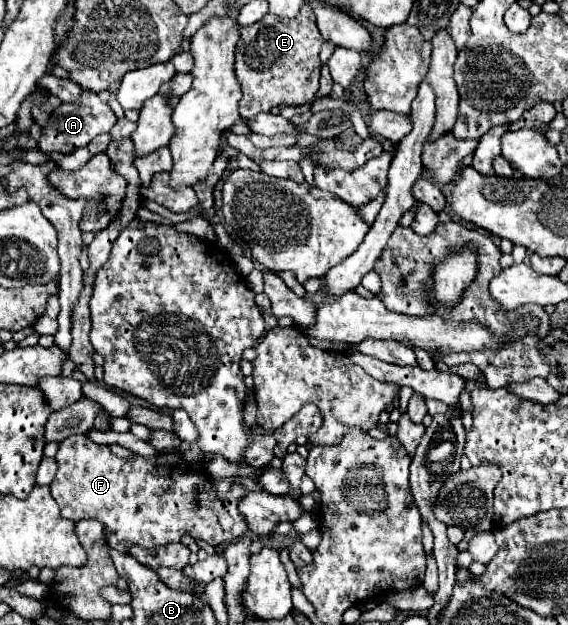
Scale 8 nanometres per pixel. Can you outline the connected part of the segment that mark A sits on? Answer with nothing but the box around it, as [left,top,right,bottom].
[39,92,117,154]

